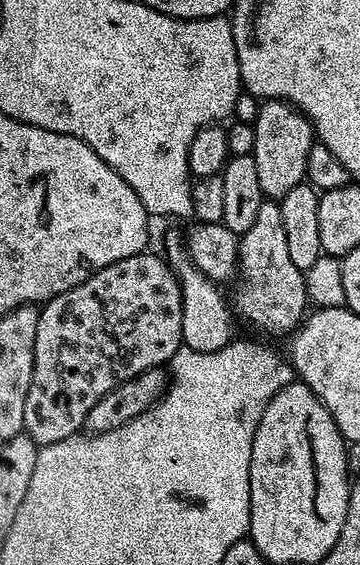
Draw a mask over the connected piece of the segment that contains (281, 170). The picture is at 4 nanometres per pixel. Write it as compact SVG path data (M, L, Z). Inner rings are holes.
M266 100L259 106L262 107L259 108L258 115L252 118L256 132L253 153L256 173L260 179L263 195L270 200L281 200L284 196L288 196L288 192L292 192L292 188L306 182L308 154L312 152L316 141L314 125L291 102Z

